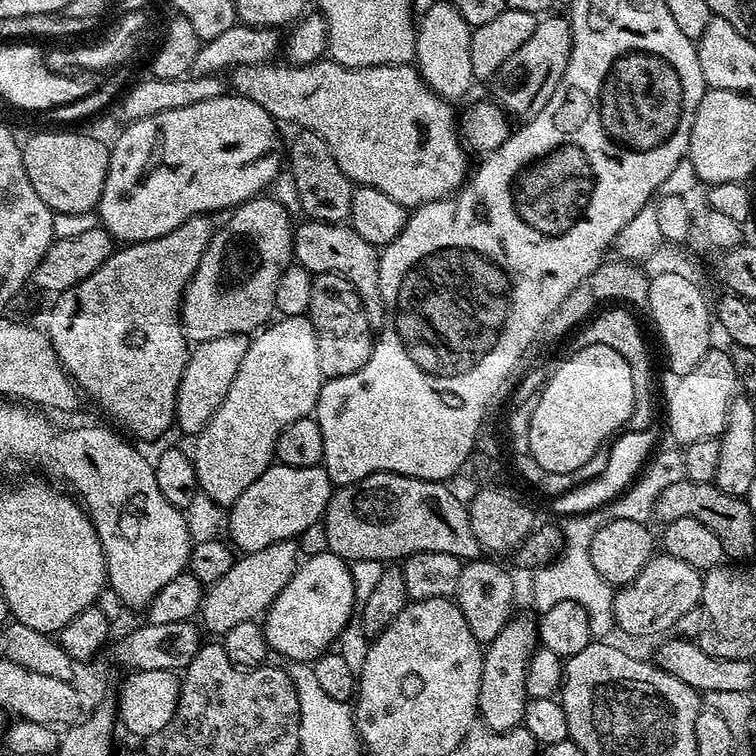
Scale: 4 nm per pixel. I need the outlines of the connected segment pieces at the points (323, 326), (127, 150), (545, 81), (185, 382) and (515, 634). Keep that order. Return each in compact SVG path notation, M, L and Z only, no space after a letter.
M333 272L313 275L312 297L306 315L312 321L318 342L318 366L327 379L342 378L366 366L372 353L374 329L350 281Z
M235 94L207 98L206 101L196 102L193 105L182 106L178 109L166 110L144 120L131 121L121 131L116 143L110 148L106 186L102 190L102 198L98 205L99 223L112 235L113 241L116 242L153 240L154 238L162 238L162 234L170 234L170 230L182 226L182 222L186 222L191 216L211 214L223 208L235 210L246 201L257 199L261 193L273 187L275 178L282 171L282 165L286 160L286 144L285 141L280 141L280 132L276 128L279 128L277 121L272 119L269 112L262 110L262 106L258 106L258 102Z
M548 14L537 19L534 34L530 34L527 42L520 49L514 50L514 54L510 54L510 58L506 58L506 62L500 67L498 79L495 81L497 84L494 99L508 113L509 117L531 118L536 116L538 110L542 110L542 106L546 106L546 102L550 102L554 90L558 90L558 82L562 82L562 78L566 74L566 66L570 62L572 53L572 25L567 15L552 15Z
M247 335L214 338L201 344L196 344L188 353L186 370L182 374L176 399L175 427L184 432L199 434L208 425L210 418L222 406L226 394L230 394L230 386L242 366L242 358L246 358L246 350L250 343Z
M513 615L502 626L498 638L494 638L483 649L482 682L478 686L478 713L483 727L495 732L508 732L524 723L524 707L529 702L526 690L526 670L532 653L538 647L538 624L528 616Z

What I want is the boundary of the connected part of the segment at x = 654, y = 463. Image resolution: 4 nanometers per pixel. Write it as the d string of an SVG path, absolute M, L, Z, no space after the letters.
M671 446L665 452L657 451L647 461L646 467L635 477L616 499L609 501L604 507L597 508L583 515L573 515L563 529L562 551L551 563L535 569L532 576L532 596L536 599L537 613L550 610L558 602L578 602L586 610L590 618L590 630L593 637L604 638L608 631L613 631L616 619L612 613L613 585L608 584L598 570L594 570L594 562L590 562L590 542L594 533L607 524L609 520L639 520L648 522L653 519L656 503L662 490L674 486L685 479L684 454L679 447Z

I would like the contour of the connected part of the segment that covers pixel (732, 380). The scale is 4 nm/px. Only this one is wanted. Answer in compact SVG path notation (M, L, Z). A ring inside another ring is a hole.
M713 346L690 370L690 374L679 377L675 381L676 389L668 396L668 432L675 443L687 446L703 440L714 440L724 433L728 421L728 414L732 411L734 397L738 392L738 381L734 362L730 354L723 347Z

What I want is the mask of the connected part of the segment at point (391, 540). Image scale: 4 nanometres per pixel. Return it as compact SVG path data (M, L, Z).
M385 468L333 493L322 521L326 534L325 547L341 560L398 562L414 553L444 553L458 557L461 562L481 557L482 549L474 535L467 505L455 498L451 487L443 481L416 479L409 473L393 472Z

